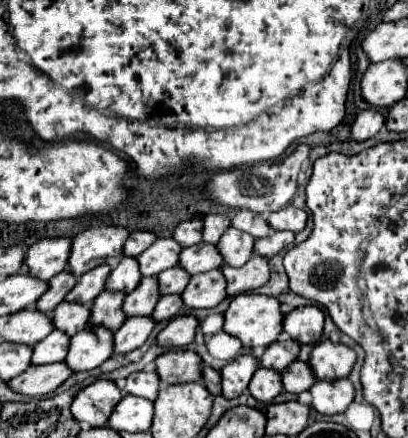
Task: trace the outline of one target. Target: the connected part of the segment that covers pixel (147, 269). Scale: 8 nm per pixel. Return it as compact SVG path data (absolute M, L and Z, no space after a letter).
M159 238L155 240L149 250L137 256L141 276L157 276L159 272L173 268L179 260L181 246L173 238Z

